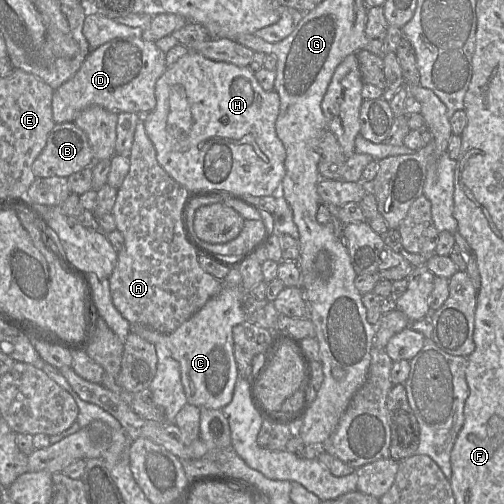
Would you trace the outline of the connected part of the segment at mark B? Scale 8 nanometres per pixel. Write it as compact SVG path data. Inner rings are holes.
M75 122L59 123L50 131L32 171L36 178L69 177L86 167L93 169L93 158L85 132Z

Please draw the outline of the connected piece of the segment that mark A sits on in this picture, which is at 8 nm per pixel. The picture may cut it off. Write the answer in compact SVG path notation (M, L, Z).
M141 117L134 133L129 172L117 191L111 211L117 229L123 234L124 247L118 252L117 265L109 277L109 284L114 306L131 325L142 325L170 334L217 295L223 288L223 281L202 269L198 254L187 242L182 229L182 212L189 198L188 190L158 163L155 147L145 131Z

